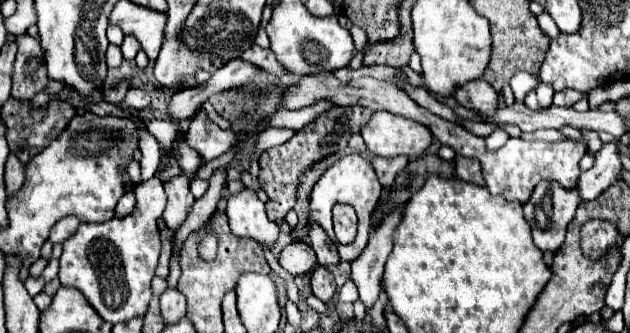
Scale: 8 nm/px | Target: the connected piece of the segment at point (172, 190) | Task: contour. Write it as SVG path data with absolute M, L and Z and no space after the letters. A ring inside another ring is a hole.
M180 176L170 178L168 182L164 182L164 190L168 196L168 204L166 204L162 218L170 230L176 230L186 220L196 198L190 192L188 178L180 178Z

